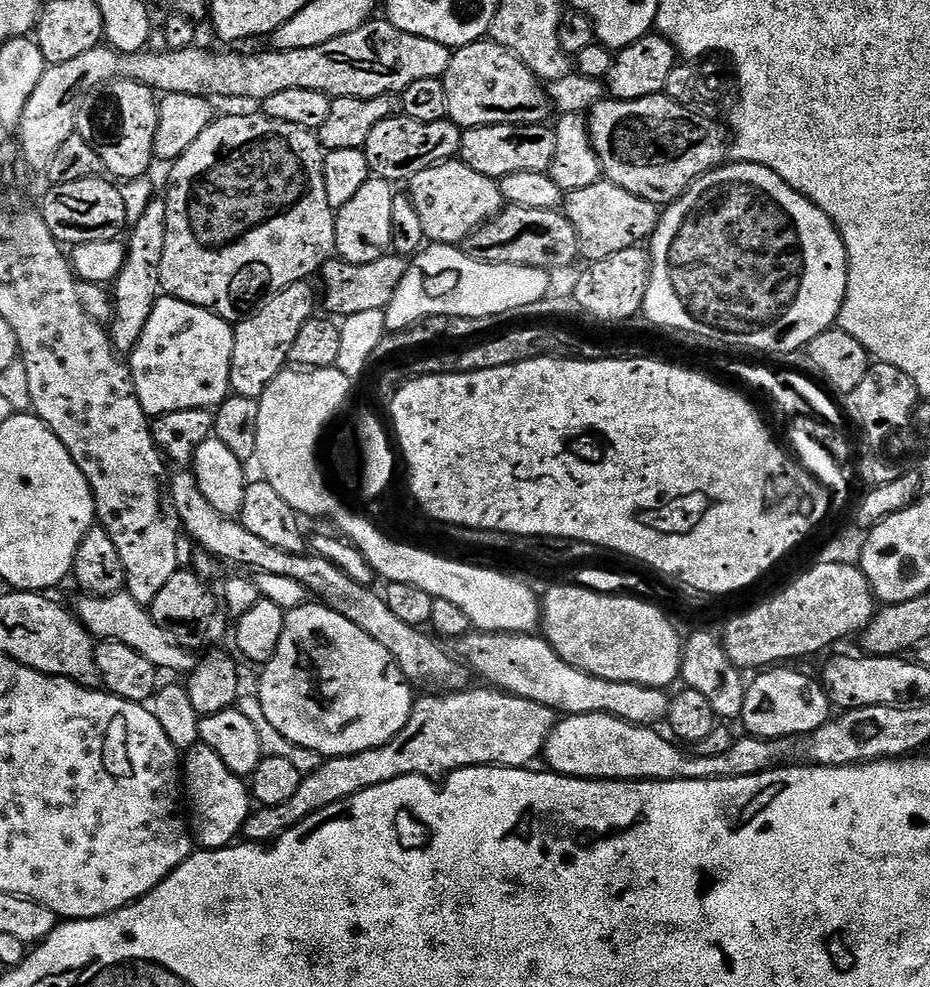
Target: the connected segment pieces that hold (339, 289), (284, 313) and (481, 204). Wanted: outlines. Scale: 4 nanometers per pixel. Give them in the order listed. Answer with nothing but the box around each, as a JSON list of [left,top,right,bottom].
[[318,254,409,318],[230,280,318,400],[406,160,506,246]]

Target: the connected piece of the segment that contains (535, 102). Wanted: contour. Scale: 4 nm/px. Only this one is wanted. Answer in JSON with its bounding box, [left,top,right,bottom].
[441,38,552,130]

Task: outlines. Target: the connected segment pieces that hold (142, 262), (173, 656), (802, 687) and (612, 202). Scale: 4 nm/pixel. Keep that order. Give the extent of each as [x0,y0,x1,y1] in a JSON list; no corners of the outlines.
[[110,198,166,354],[74,591,197,674],[739,666,833,740],[562,178,662,264]]

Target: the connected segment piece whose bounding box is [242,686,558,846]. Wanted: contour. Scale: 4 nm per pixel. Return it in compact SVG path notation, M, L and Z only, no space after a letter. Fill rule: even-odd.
M469 686L447 694L428 694L432 696L424 696L421 700L419 697L412 705L406 726L402 726L390 742L374 750L325 759L318 770L301 779L298 791L287 802L282 802L282 806L257 807L249 811L243 839L250 844L267 846L310 814L362 790L382 786L403 776L437 778L457 772L459 768L489 766L528 768L531 760L543 753L546 738L558 723L558 713L553 708L491 686L479 687Z

